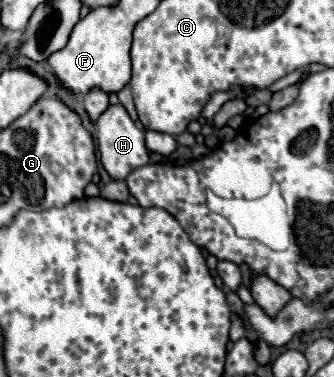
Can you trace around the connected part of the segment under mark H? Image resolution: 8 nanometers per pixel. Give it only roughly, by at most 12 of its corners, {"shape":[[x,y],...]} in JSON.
{"shape":[[124,105],[96,121],[104,169],[124,179],[150,163],[144,131]]}

